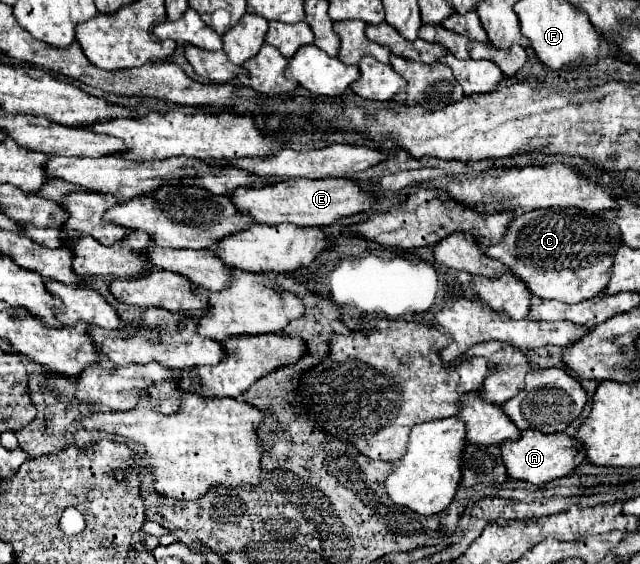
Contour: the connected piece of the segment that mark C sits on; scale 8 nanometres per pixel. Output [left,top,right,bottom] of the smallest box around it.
[487,207,623,303]

